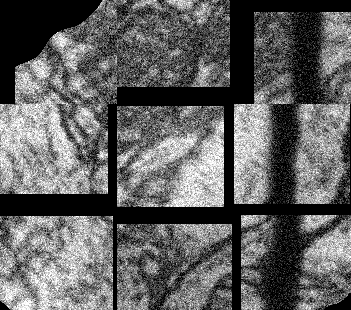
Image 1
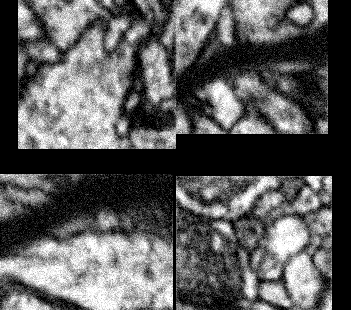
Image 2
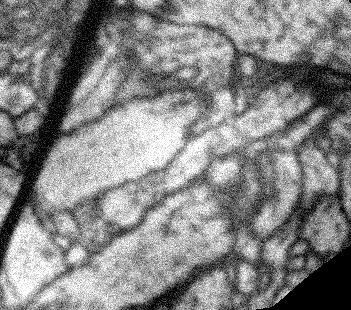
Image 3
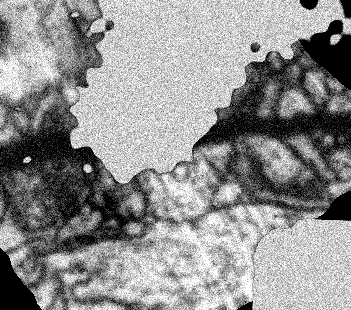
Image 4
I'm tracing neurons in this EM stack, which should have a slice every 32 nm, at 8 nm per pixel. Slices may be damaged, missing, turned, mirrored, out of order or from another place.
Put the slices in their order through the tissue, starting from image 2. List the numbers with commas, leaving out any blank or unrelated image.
2, 4, 3, 1

